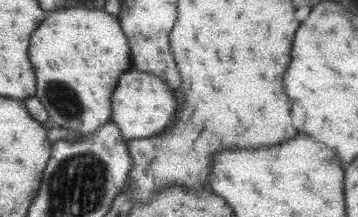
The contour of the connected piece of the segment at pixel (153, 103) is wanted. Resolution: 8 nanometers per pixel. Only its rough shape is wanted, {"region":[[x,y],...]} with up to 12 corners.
{"region":[[131,69],[110,94],[126,140],[158,135],[177,108],[156,75]]}

